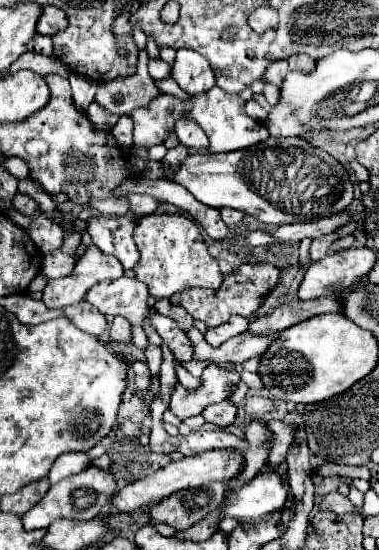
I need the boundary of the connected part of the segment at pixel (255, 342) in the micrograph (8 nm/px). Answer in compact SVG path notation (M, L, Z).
M194 327L188 331L190 341L194 341L194 357L192 361L210 361L210 363L244 363L252 357L260 357L266 351L266 345L274 341L274 337L250 337L250 333L242 333L232 337L220 347L212 347L206 343L204 335Z

